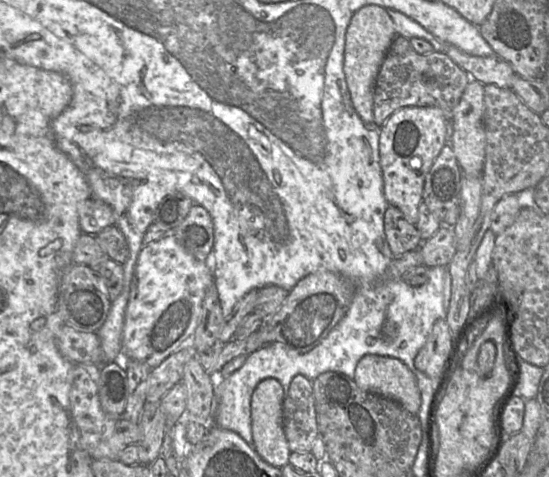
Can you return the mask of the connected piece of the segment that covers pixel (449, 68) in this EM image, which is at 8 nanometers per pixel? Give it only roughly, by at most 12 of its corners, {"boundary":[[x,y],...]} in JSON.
{"boundary":[[397,35],[374,88],[374,126],[434,106],[446,119],[471,79],[446,53]]}

